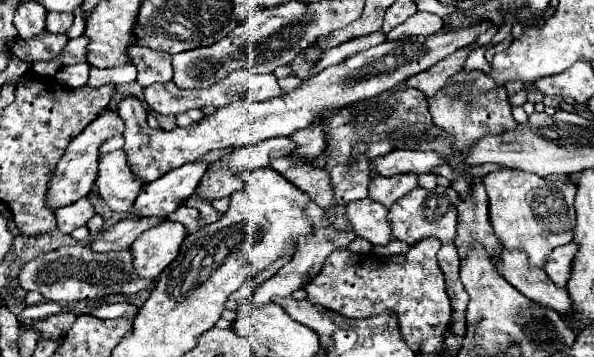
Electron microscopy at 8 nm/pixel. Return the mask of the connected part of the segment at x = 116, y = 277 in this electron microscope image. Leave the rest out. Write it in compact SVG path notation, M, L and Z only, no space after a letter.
M85 244L63 246L41 254L25 262L19 270L19 286L27 292L39 292L49 302L75 302L75 300L97 300L107 294L125 294L131 296L143 288L151 288L153 280L143 280L133 274L131 252L91 252Z

